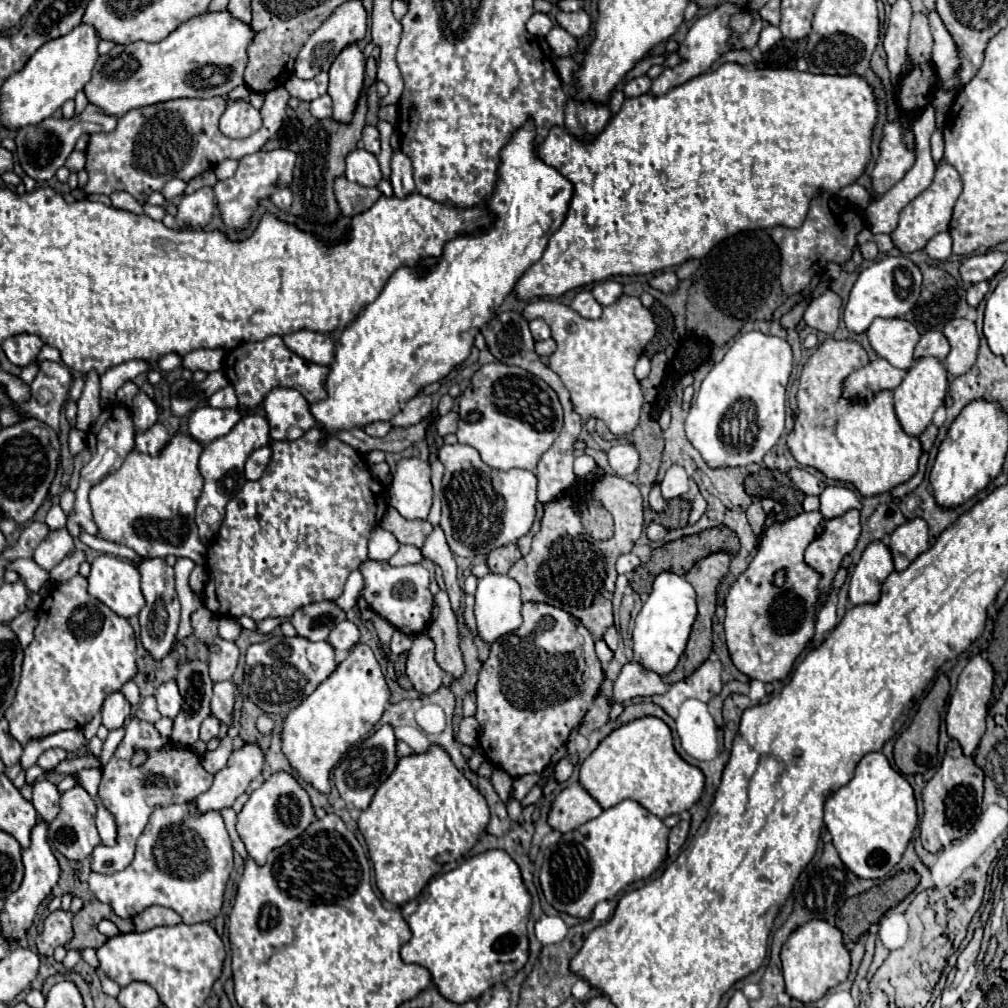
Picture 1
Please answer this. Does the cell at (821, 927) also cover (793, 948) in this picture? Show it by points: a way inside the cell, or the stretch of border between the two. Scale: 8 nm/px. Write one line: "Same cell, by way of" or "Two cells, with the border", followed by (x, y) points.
Same cell, by way of (817, 939), (796, 947)

